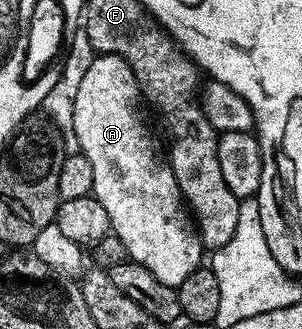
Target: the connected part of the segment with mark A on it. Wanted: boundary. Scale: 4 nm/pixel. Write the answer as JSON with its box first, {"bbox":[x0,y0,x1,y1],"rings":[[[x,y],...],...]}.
{"bbox":[72,54,202,288],"rings":[[[97,54],[90,68],[83,74],[74,98],[72,132],[80,153],[91,160],[91,168],[95,171],[92,197],[97,198],[103,208],[107,208],[112,233],[123,240],[132,261],[146,266],[156,278],[163,280],[163,284],[176,288],[202,265],[201,235],[197,233],[196,225],[181,196],[175,172],[170,168],[166,155],[157,151],[157,142],[141,115],[140,106],[143,106],[141,90],[137,87],[127,60],[114,54]]]}

